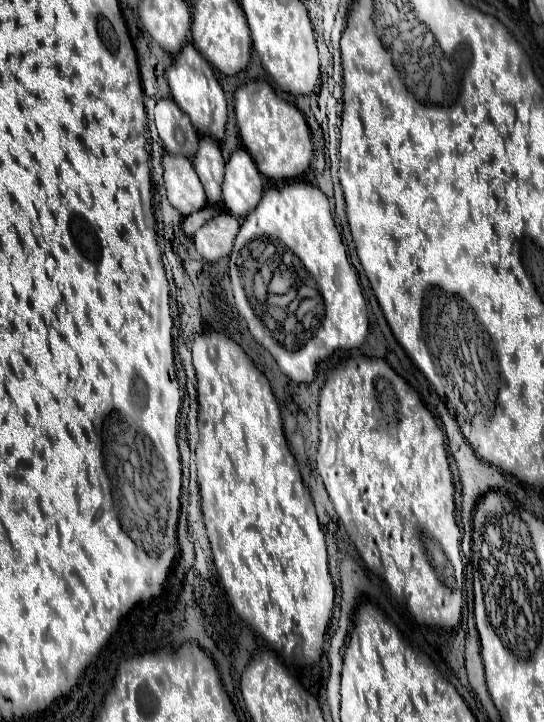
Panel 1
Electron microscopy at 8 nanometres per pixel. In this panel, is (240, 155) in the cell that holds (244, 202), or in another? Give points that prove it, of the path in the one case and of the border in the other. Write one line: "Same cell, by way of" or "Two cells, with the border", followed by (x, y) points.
Same cell, by way of (230, 189), (235, 183)

